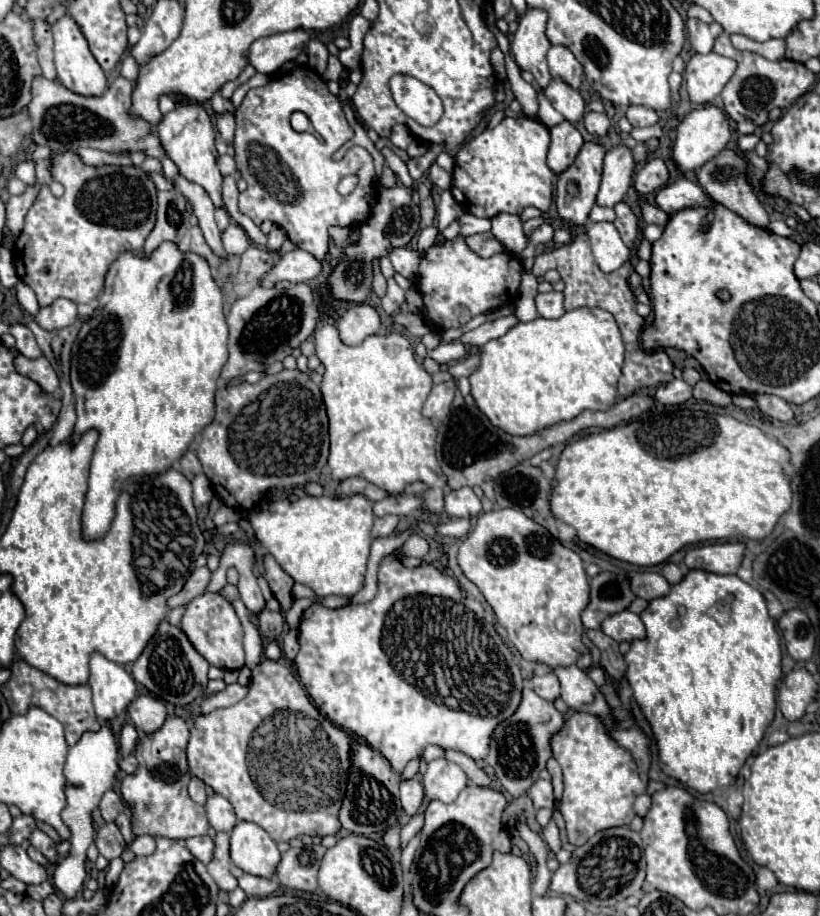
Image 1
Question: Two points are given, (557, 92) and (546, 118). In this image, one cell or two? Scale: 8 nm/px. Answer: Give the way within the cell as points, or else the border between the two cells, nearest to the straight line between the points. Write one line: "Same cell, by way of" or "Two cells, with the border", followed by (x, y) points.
Two cells, with the border (543, 90), (544, 95), (550, 100), (554, 109), (559, 111), (565, 120)

